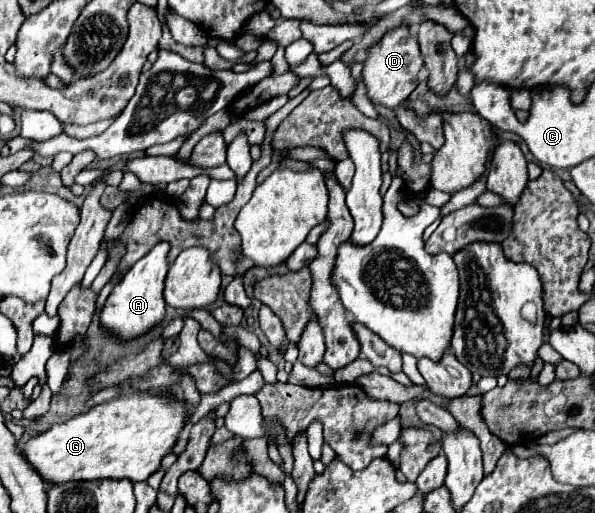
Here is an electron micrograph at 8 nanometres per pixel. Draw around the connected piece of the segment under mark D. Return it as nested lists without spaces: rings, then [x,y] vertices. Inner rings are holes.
[[[399,25],[387,31],[381,41],[377,41],[367,51],[367,59],[363,61],[363,81],[367,85],[367,95],[373,103],[381,103],[389,109],[399,107],[411,91],[417,87],[417,73],[423,67],[423,57],[419,53],[417,39],[409,35],[407,25]]]

